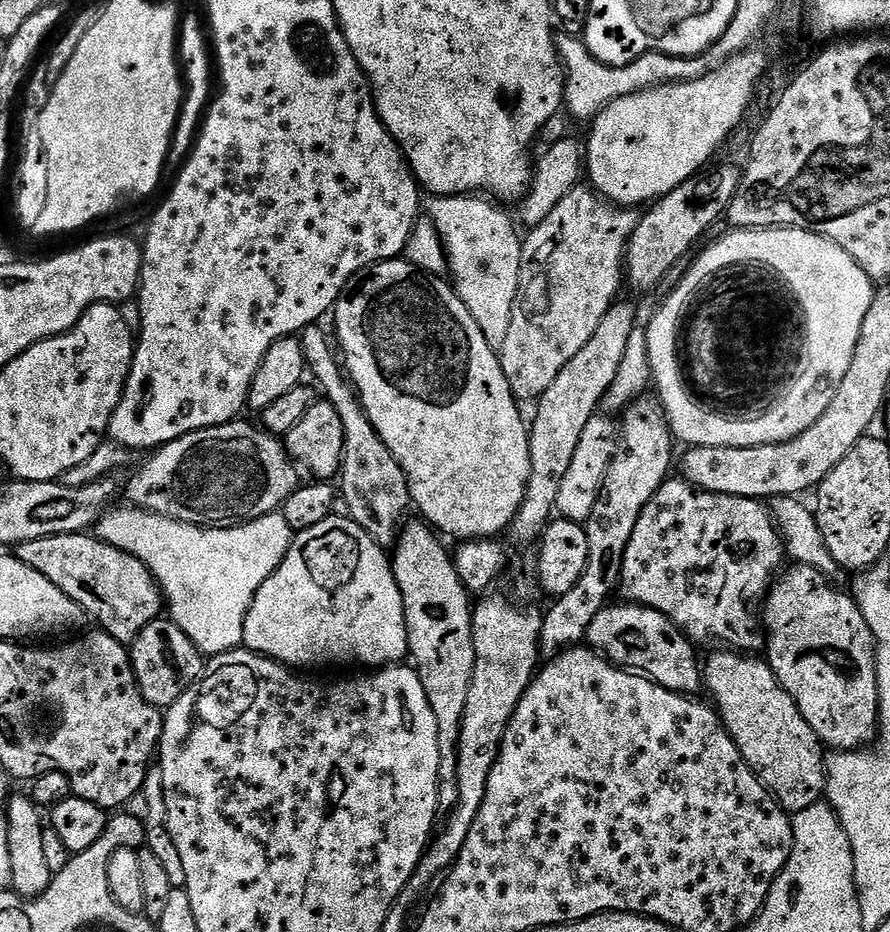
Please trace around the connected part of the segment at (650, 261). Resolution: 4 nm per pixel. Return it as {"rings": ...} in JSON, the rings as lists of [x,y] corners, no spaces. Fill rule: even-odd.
{"rings":[[[724,164],[717,172],[704,175],[697,175],[670,194],[661,196],[641,215],[628,243],[626,257],[626,280],[632,283],[634,291],[652,292],[655,288],[659,289],[674,262],[685,259],[689,255],[687,252],[715,226],[716,219],[727,213],[740,185],[741,169]]]}

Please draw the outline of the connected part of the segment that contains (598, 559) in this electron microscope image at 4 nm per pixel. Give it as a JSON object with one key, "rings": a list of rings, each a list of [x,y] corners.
{"rings":[[[639,398],[632,401],[623,413],[624,424],[622,420],[622,435],[618,440],[616,456],[612,459],[612,465],[608,467],[608,473],[604,479],[604,490],[586,521],[588,529],[588,557],[586,558],[586,570],[582,578],[564,596],[555,597],[552,609],[542,616],[542,630],[540,631],[540,651],[545,657],[551,658],[560,655],[565,648],[575,648],[585,643],[590,622],[594,622],[594,617],[609,607],[614,593],[617,591],[622,574],[622,566],[626,558],[626,546],[630,546],[630,534],[634,534],[634,526],[638,526],[638,518],[642,510],[654,498],[654,494],[669,479],[671,470],[674,468],[674,456],[672,460],[672,444],[674,437],[672,430],[668,426],[668,420],[664,417],[664,410],[660,406],[659,399]]]}

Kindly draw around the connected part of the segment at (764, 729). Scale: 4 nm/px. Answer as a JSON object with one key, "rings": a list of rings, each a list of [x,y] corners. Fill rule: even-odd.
{"rings":[[[716,650],[712,657],[702,664],[702,684],[712,695],[714,705],[724,729],[738,746],[746,766],[762,782],[762,786],[780,803],[781,808],[789,814],[806,810],[806,806],[821,803],[826,792],[826,748],[820,743],[818,734],[810,730],[810,722],[802,718],[794,698],[786,694],[786,690],[772,673],[772,668],[760,658],[752,654],[741,654],[731,650]]]}

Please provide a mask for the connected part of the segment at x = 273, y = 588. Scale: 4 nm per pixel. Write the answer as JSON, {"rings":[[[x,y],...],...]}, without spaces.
{"rings":[[[344,514],[330,515],[318,526],[295,533],[279,570],[262,582],[246,614],[243,647],[293,670],[323,664],[357,664],[360,670],[399,665],[408,656],[406,614],[389,553]]]}

